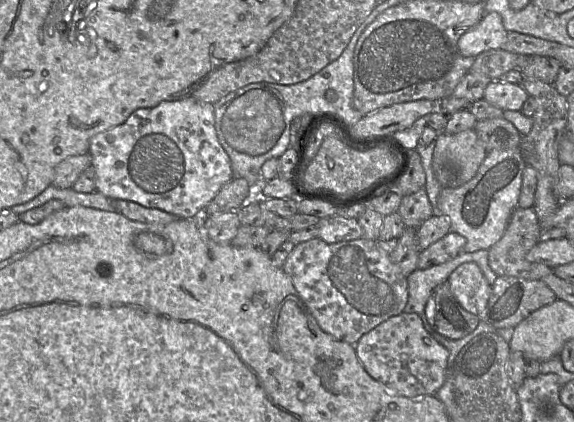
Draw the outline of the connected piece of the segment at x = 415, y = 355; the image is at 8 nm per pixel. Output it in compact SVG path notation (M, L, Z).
M402 312L390 317L364 334L355 350L367 373L399 395L408 398L434 395L444 383L449 352L424 329L415 313Z

